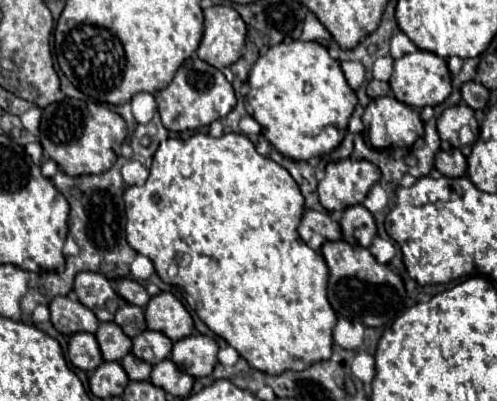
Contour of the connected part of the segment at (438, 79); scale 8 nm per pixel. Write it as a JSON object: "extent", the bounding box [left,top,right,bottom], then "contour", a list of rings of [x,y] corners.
{"extent":[390,50,452,108],"contour":[[[416,50],[412,54],[404,54],[402,58],[394,60],[390,88],[394,92],[394,98],[398,98],[400,102],[406,102],[408,106],[414,106],[414,108],[424,108],[424,106],[436,106],[448,98],[448,94],[452,92],[450,80],[452,76],[444,58],[432,52]]]}

